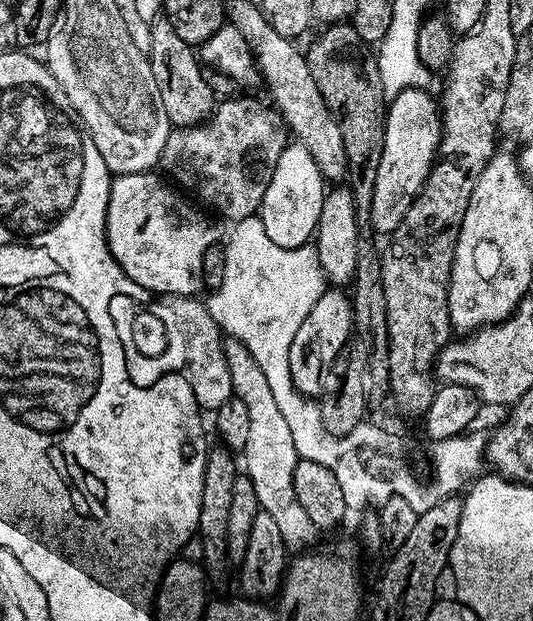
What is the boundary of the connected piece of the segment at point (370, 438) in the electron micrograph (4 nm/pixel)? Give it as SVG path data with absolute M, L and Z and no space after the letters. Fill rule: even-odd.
M259 216L243 218L231 229L229 234L227 231L226 241L223 243L226 273L222 276L219 288L207 295L209 298L206 298L206 305L221 331L227 337L241 342L246 352L250 352L250 356L254 358L254 364L258 364L258 368L262 370L262 376L266 376L274 401L286 419L286 424L290 424L297 459L314 460L314 464L330 468L330 472L334 472L334 480L338 480L338 485L342 487L342 496L350 508L364 506L367 502L372 505L369 507L379 508L386 500L390 500L390 496L402 496L402 500L406 500L406 504L410 504L410 508L417 512L429 510L443 498L453 497L457 492L463 491L469 483L481 476L486 466L486 438L483 433L480 435L465 432L441 442L432 442L432 479L427 486L416 479L416 474L408 463L408 454L404 451L404 442L398 435L391 434L380 426L371 426L371 421L368 420L361 422L358 428L354 428L354 432L346 436L326 432L320 419L319 405L313 404L303 394L293 390L290 376L290 344L294 344L294 335L298 333L302 320L306 320L310 308L314 308L314 304L326 289L326 279L318 264L316 247L309 244L298 248L278 248L278 244L274 244L274 240L266 236L266 228Z

